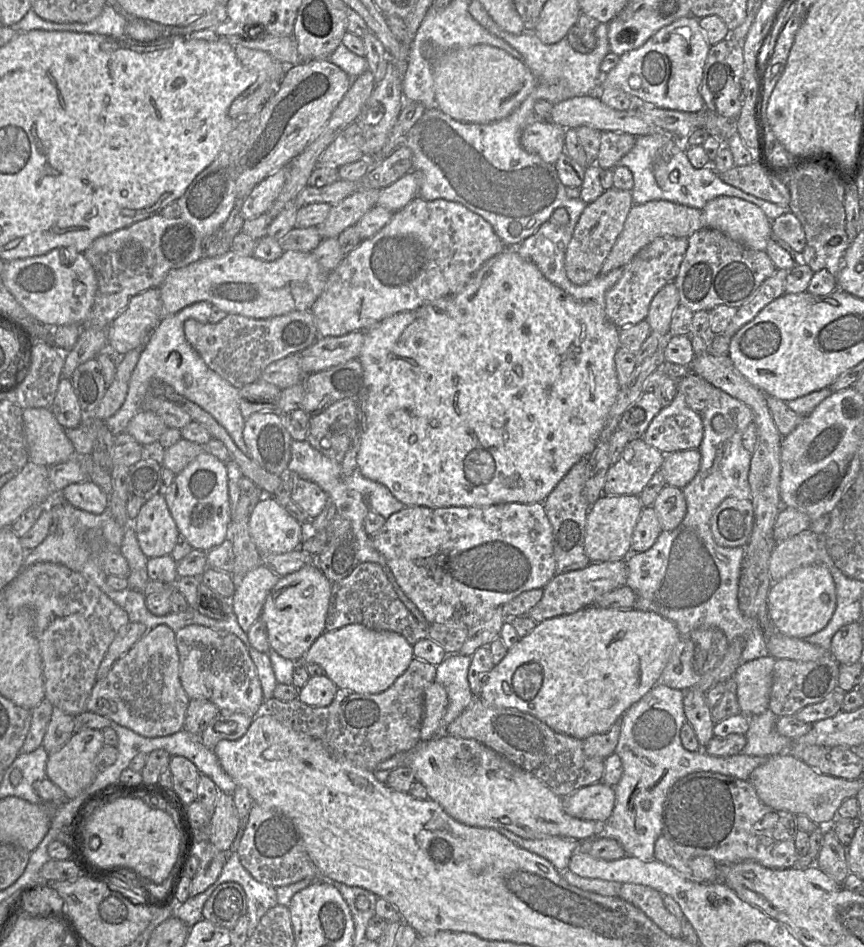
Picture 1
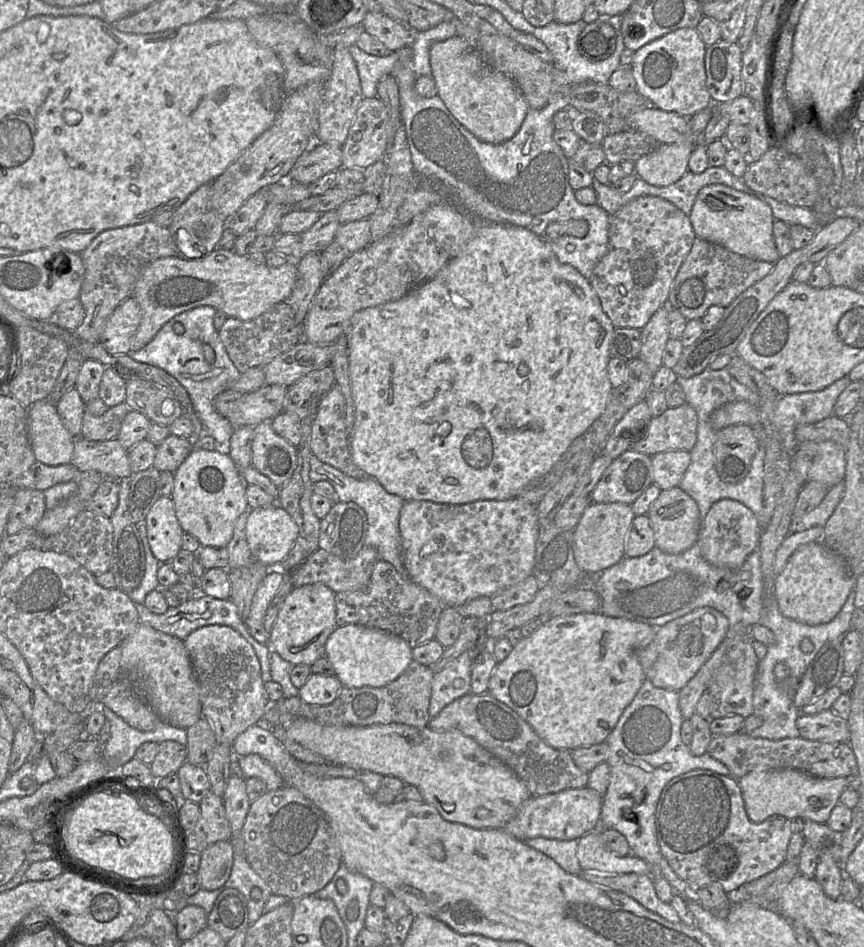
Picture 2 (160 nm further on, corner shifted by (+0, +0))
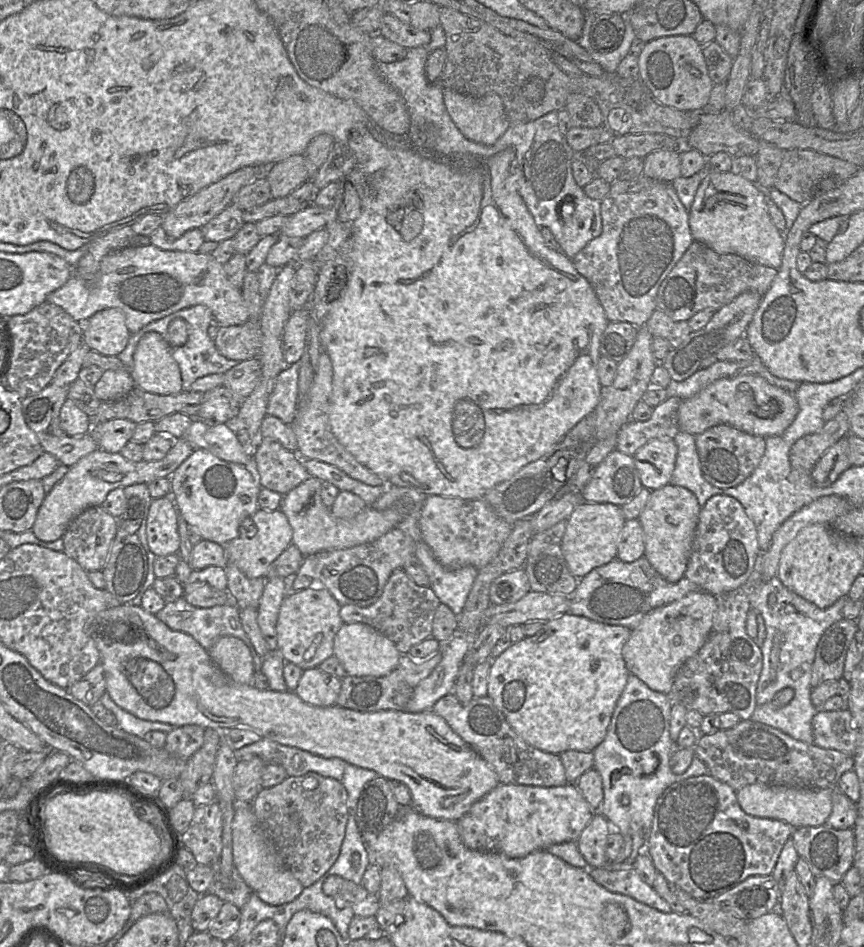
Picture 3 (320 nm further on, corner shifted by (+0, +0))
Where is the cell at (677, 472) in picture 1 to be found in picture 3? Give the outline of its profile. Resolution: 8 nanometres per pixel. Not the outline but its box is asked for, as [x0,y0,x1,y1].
[633,439,678,491]

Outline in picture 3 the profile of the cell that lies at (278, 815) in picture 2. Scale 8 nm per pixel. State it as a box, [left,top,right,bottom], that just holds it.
[252,772,349,888]

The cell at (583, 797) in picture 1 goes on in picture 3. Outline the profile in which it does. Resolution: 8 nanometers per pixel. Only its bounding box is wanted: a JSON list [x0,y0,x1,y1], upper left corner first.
[457,783,593,858]

